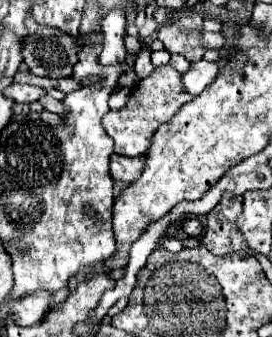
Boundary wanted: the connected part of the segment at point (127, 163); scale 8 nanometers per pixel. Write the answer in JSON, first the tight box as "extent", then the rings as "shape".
{"extent":[112,153,146,183],"shape":[[[114,153],[112,155],[112,177],[116,181],[134,183],[146,165],[144,159],[146,157],[122,157],[122,155]]]}

